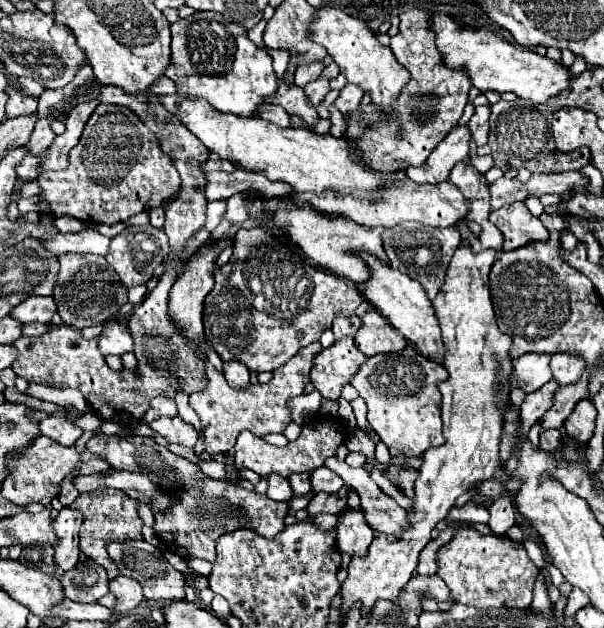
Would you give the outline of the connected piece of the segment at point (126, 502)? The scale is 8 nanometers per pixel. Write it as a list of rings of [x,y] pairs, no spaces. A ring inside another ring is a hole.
[[[99,488],[97,492],[85,492],[85,494],[81,492],[77,496],[77,500],[71,504],[71,508],[79,510],[83,514],[83,524],[81,524],[81,532],[79,532],[81,552],[87,558],[101,564],[107,570],[109,580],[117,578],[121,572],[117,570],[117,566],[113,564],[113,560],[107,554],[107,542],[109,540],[143,540],[143,534],[141,534],[143,522],[137,514],[137,502],[129,496],[125,496],[121,490]]]

